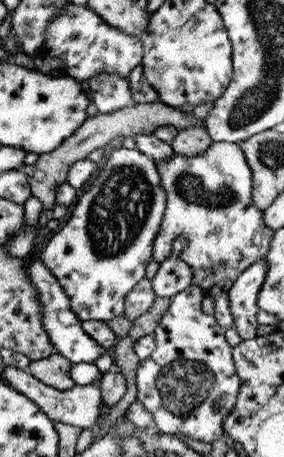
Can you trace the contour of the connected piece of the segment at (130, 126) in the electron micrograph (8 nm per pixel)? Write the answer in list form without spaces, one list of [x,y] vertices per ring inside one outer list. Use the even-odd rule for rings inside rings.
[[[159,101],[148,103],[130,103],[129,105],[106,114],[97,113],[92,117],[87,116],[84,122],[77,127],[67,139],[59,144],[57,149],[47,153],[38,154],[37,160],[31,164],[22,164],[21,169],[25,174],[27,185],[30,187],[30,194],[41,201],[42,211],[51,211],[55,205],[54,194],[56,187],[66,181],[66,173],[69,166],[75,161],[87,157],[94,149],[103,148],[111,142],[118,142],[123,137],[151,134],[154,129],[162,125],[171,125],[177,130],[192,126],[203,125],[193,117],[193,114],[183,114],[178,108],[172,108]]]

